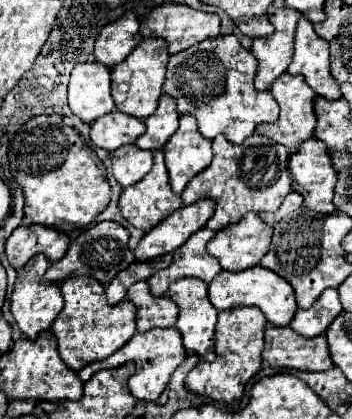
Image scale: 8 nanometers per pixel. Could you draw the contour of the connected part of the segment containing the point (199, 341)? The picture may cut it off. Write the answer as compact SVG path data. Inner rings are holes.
M179 279L173 285L169 285L167 295L177 303L179 307L179 319L177 319L177 329L183 335L183 345L189 353L199 355L205 361L215 359L215 349L213 349L213 335L215 335L215 323L217 323L217 309L211 305L207 299L207 283L199 279Z

